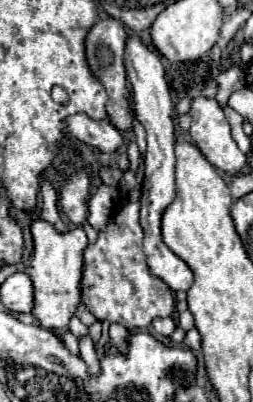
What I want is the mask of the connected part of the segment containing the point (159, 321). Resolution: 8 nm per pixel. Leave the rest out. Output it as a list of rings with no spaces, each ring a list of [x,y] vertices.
[[[154,318],[154,322],[152,322],[152,328],[154,328],[154,332],[156,332],[156,334],[170,336],[170,334],[174,332],[176,324],[174,324],[174,320],[172,320],[172,318]]]

